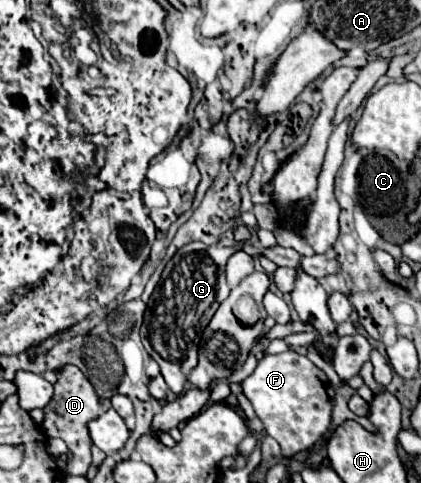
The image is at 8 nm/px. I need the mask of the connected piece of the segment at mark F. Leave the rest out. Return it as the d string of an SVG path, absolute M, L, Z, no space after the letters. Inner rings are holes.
M295 351L267 355L257 363L253 375L249 375L241 385L245 397L255 409L255 415L263 421L265 433L281 445L283 457L307 451L329 429L335 393L327 375L305 355Z

